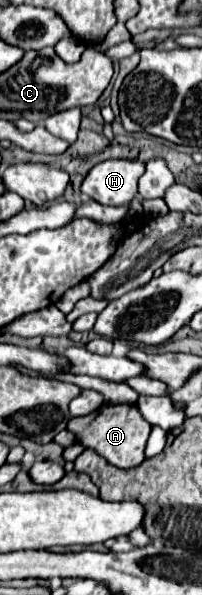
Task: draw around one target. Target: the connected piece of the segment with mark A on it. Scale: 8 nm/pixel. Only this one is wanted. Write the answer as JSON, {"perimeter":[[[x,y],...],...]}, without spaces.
{"perimeter":[[[103,403],[99,409],[91,411],[89,415],[83,417],[73,417],[67,423],[67,429],[77,437],[77,441],[87,447],[97,451],[101,457],[105,457],[111,465],[121,467],[121,469],[131,469],[145,459],[145,445],[151,433],[151,425],[139,415],[135,405],[129,403]]]}

